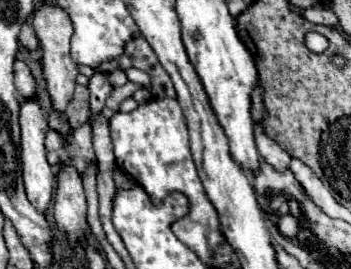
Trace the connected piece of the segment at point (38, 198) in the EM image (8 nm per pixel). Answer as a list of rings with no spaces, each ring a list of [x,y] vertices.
[[[36,99],[24,101],[20,109],[20,129],[22,129],[22,177],[24,177],[24,189],[32,205],[44,213],[50,199],[52,199],[52,183],[54,175],[50,171],[50,165],[46,161],[46,151],[44,151],[44,137],[48,131],[48,123],[40,111],[40,103]]]

